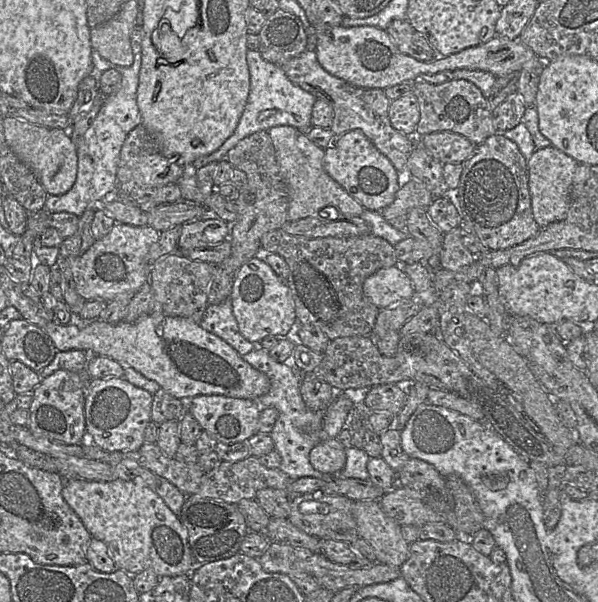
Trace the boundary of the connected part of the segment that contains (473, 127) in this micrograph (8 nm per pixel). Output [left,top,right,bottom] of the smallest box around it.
[412,79,498,145]

